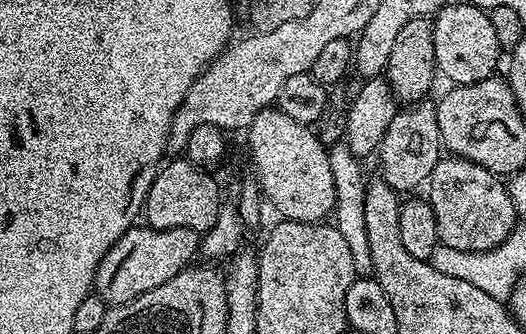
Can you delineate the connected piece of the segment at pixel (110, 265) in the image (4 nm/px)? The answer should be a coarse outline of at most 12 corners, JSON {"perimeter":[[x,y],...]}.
{"perimeter":[[128,229],[101,257],[94,294],[132,303],[201,251],[200,232]]}

